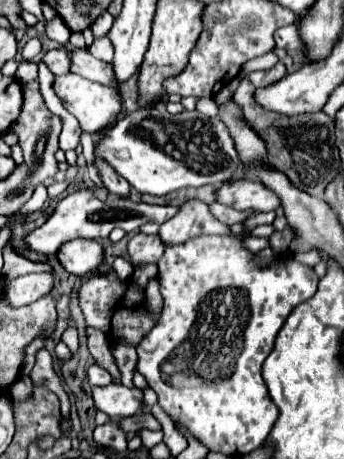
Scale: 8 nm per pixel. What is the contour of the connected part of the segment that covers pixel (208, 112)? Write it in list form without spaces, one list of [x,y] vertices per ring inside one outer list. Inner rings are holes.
[[[199,98],[195,108],[197,108],[197,112],[201,112],[205,116],[217,116],[217,104],[213,98]]]

